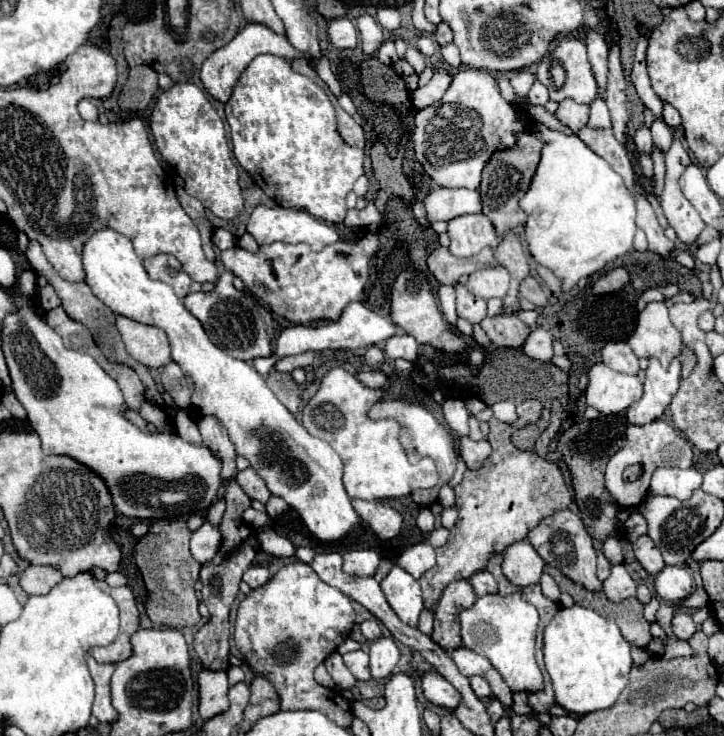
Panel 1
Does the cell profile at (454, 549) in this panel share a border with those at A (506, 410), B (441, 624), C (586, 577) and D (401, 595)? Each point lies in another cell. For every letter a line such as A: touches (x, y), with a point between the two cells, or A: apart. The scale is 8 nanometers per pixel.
A: touches (506, 421)
B: touches (445, 588)
C: touches (544, 517)
D: touches (421, 592)

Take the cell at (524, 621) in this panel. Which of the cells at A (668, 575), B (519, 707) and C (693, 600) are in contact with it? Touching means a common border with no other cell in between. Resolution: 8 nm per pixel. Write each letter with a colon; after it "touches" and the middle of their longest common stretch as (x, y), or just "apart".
A: apart
B: touches (522, 691)
C: apart

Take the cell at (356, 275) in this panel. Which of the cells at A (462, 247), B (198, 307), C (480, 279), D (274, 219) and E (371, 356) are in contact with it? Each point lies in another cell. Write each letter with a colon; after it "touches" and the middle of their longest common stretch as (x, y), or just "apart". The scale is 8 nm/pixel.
A: apart
B: touches (261, 301)
C: apart
D: touches (300, 242)
E: apart

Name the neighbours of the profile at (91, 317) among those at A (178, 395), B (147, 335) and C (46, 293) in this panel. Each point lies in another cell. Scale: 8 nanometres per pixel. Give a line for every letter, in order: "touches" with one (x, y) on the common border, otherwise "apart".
A: touches (160, 389)
B: touches (126, 349)
C: touches (56, 292)

